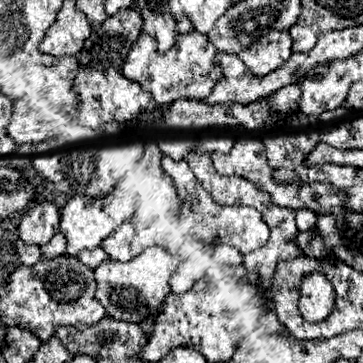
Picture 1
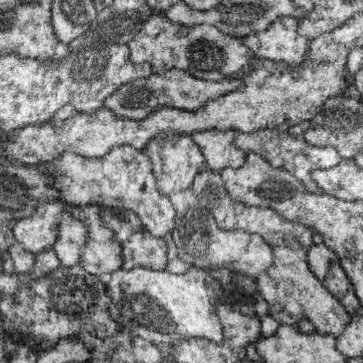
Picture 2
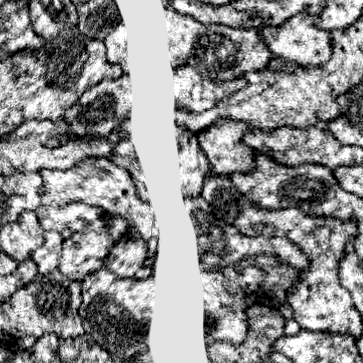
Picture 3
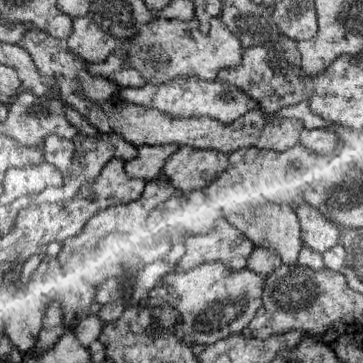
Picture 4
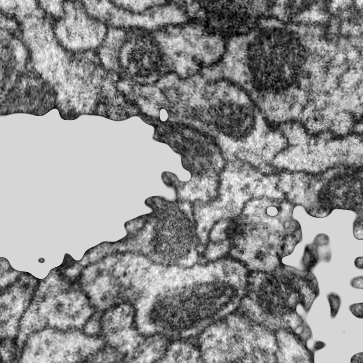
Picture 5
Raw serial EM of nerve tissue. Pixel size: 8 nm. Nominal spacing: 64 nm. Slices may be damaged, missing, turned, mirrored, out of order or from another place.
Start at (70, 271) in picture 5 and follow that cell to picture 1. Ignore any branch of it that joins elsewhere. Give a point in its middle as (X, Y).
(245, 228)

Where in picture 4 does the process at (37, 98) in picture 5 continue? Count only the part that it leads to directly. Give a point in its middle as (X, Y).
(30, 118)

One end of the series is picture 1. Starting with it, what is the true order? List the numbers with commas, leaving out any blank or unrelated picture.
1, 4, 2, 3, 5

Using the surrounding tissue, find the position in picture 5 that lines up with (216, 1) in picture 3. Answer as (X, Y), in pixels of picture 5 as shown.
(138, 7)

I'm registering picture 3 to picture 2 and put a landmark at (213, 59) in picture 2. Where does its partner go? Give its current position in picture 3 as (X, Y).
(222, 56)

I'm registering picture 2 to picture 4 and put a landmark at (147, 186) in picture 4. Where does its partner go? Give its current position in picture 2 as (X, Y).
(214, 180)

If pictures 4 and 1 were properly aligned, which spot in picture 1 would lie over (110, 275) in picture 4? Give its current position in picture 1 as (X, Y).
(231, 245)

